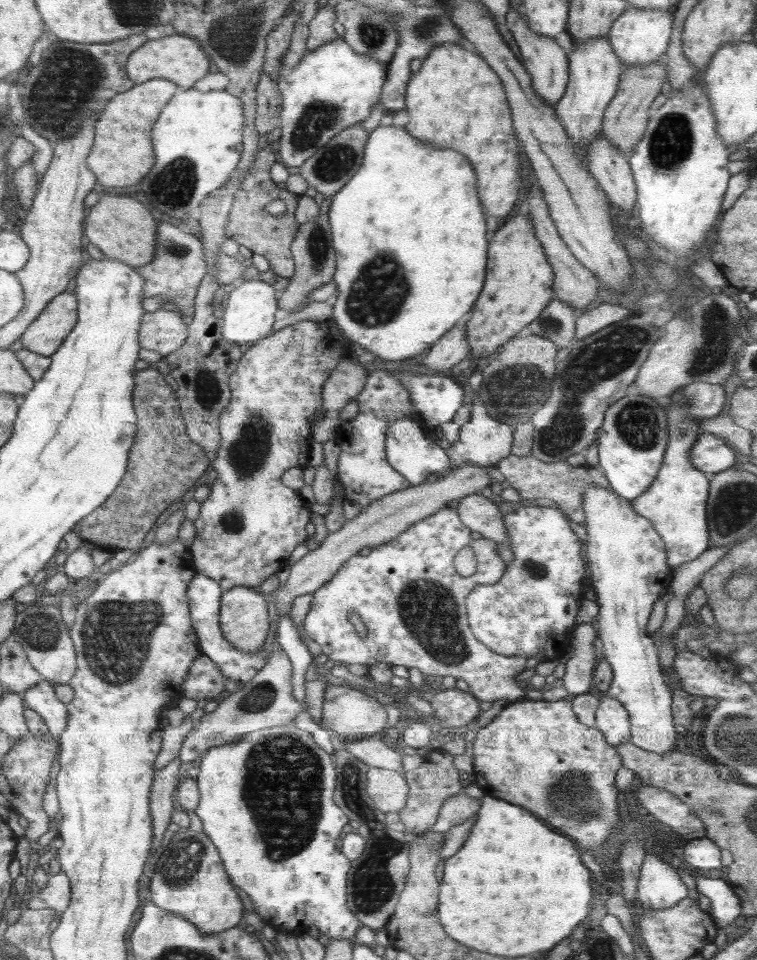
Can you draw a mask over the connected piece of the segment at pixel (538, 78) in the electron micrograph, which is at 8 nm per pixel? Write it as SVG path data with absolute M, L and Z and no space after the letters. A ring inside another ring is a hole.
M519 14L511 31L521 52L521 63L532 78L532 88L548 106L554 106L565 93L569 81L569 60L554 38L540 36L528 28L524 14Z

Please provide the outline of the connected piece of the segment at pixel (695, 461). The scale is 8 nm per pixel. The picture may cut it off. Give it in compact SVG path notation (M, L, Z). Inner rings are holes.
M700 428L698 440L690 450L690 463L697 470L716 474L736 462L736 450L726 440Z

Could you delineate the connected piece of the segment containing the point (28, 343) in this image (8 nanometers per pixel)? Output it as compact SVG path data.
M62 292L32 322L20 340L24 348L52 356L77 324L78 298L74 292Z

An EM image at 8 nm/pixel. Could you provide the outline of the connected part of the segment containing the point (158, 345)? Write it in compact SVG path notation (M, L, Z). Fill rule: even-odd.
M158 309L145 313L140 326L140 346L165 357L185 342L187 326L184 316L175 311Z

